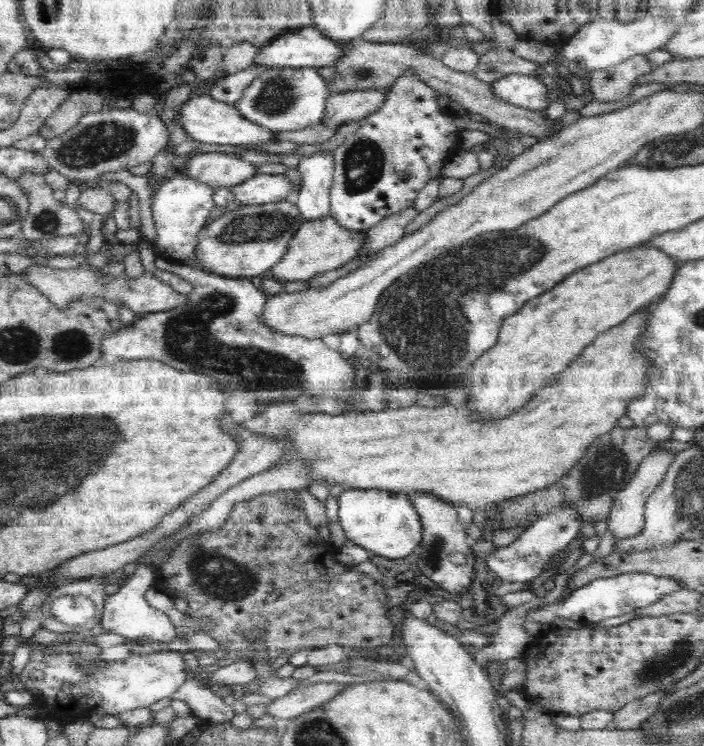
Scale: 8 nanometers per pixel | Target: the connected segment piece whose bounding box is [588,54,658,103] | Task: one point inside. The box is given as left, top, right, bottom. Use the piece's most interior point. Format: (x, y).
(612, 84)

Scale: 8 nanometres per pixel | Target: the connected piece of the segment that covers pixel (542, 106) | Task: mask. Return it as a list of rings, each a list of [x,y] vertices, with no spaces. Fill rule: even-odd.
[[[506,75],[490,85],[494,95],[520,108],[546,111],[552,102],[546,85],[532,75]]]

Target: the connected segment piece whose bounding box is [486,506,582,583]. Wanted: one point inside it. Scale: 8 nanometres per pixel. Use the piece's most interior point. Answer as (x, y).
(524, 559)

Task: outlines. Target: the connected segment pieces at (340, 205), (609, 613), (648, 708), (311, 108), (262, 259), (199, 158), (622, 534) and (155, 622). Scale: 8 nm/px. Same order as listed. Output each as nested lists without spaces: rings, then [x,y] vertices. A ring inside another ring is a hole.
[[[406,71],[390,87],[383,106],[362,120],[362,127],[333,150],[335,170],[330,186],[331,217],[348,231],[368,231],[391,214],[414,205],[418,192],[444,166],[445,160],[459,149],[455,134],[455,116],[437,104],[438,94],[412,71]]]
[[[632,572],[610,578],[598,578],[586,584],[586,586],[574,590],[562,602],[548,604],[549,606],[544,606],[544,608],[539,608],[534,612],[530,610],[526,618],[530,621],[550,625],[558,617],[570,618],[585,626],[586,623],[602,622],[607,618],[621,616],[636,609],[648,607],[654,602],[658,602],[660,598],[664,598],[665,594],[674,593],[677,590],[688,590],[688,587],[682,587],[680,583],[664,576],[659,577],[646,572]]]
[[[672,692],[647,694],[644,698],[629,702],[627,706],[613,713],[614,719],[605,728],[614,730],[639,728],[646,719],[650,719],[656,714],[658,706],[660,706],[659,702],[668,694],[672,694]]]
[[[316,68],[272,69],[256,77],[236,102],[242,117],[270,133],[300,131],[314,126],[324,118],[326,102],[331,97],[327,81]]]
[[[292,198],[241,206],[213,220],[197,236],[193,262],[200,269],[224,277],[245,278],[268,272],[285,254],[304,220]]]
[[[208,152],[192,156],[177,173],[214,189],[240,184],[255,176],[257,169],[250,162],[241,160],[236,153]]]
[[[659,449],[648,454],[642,464],[638,466],[636,474],[628,481],[628,486],[625,486],[624,490],[620,490],[616,494],[616,500],[614,500],[612,510],[609,511],[607,518],[608,530],[612,532],[616,539],[632,538],[632,536],[641,534],[644,530],[646,499],[656,490],[656,486],[660,486],[660,482],[664,480],[664,474],[675,454],[676,452],[673,452],[673,450]]]
[[[139,564],[135,572],[132,574],[132,578],[128,579],[120,587],[119,592],[112,594],[112,596],[107,596],[108,600],[106,600],[103,608],[102,628],[106,633],[120,634],[120,636],[124,636],[130,641],[146,637],[150,641],[171,643],[177,638],[174,624],[170,622],[170,618],[164,612],[152,608],[144,598],[146,590],[150,590],[155,586],[156,573],[143,564]]]

